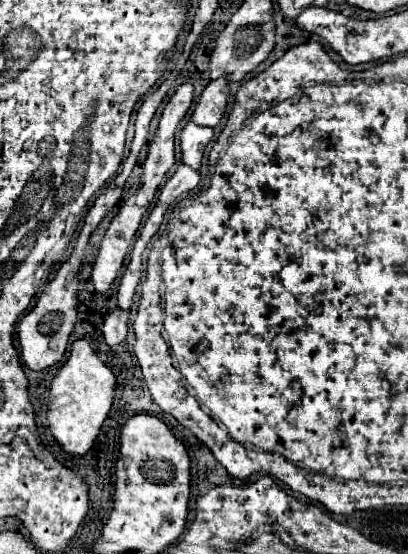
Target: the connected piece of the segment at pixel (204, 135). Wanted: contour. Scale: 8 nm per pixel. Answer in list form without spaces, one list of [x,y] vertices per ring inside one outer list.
[[[191,121],[183,127],[179,141],[181,141],[181,161],[185,165],[189,165],[191,169],[199,169],[201,165],[201,157],[203,157],[203,149],[205,145],[211,141],[213,137],[213,129],[209,127],[199,127],[193,125]]]

